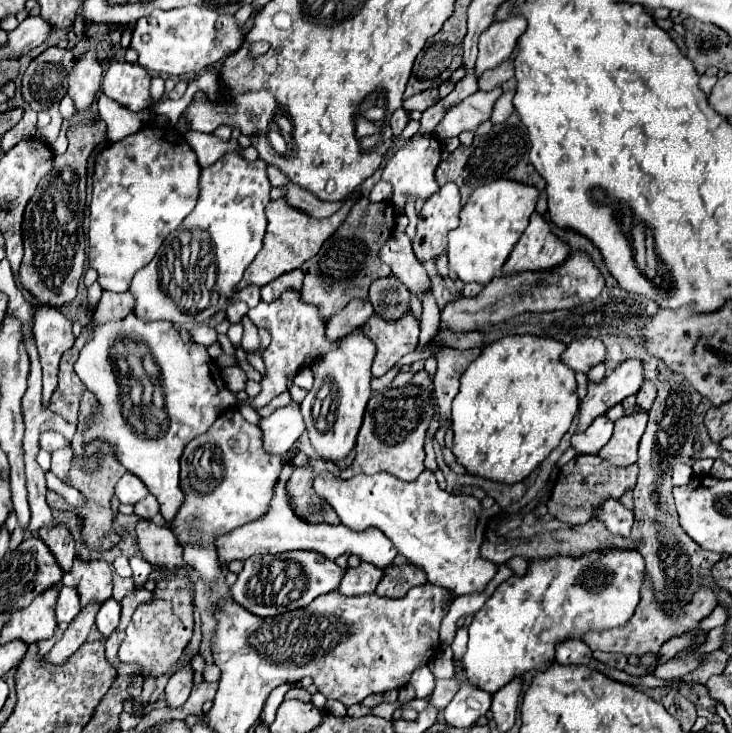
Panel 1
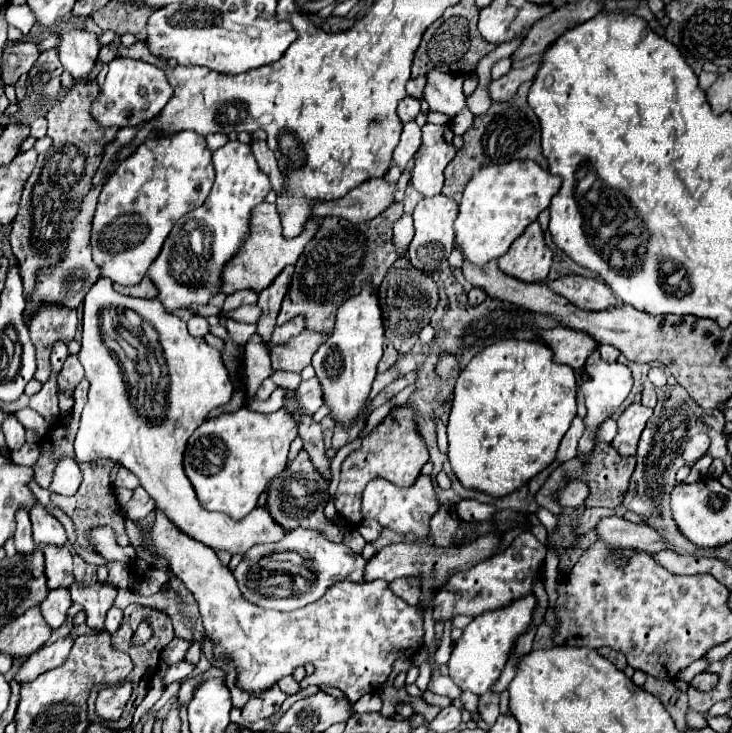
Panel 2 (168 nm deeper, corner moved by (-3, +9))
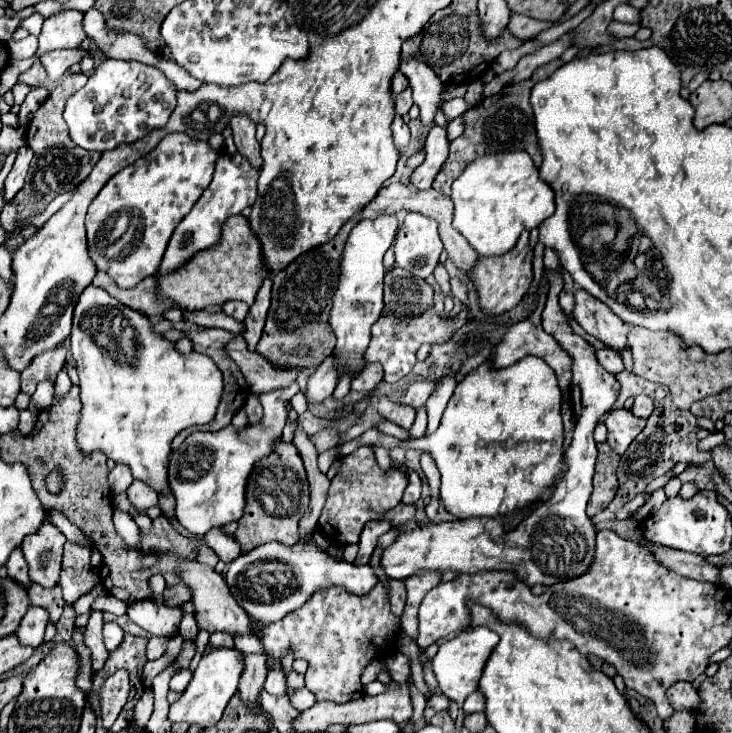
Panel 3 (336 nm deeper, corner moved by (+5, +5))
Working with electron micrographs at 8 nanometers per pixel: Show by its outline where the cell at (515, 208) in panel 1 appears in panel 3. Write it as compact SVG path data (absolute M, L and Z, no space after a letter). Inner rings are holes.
M505 152L495 156L481 156L465 168L465 172L453 182L451 200L455 204L453 228L463 234L463 238L477 250L479 256L501 256L509 252L523 230L537 228L547 216L555 212L555 196L547 182L539 178L539 170L527 152Z

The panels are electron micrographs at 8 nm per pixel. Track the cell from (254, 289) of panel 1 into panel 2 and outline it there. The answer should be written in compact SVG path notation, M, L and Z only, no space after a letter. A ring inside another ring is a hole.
M239 290L235 294L229 294L225 304L223 304L223 310L229 312L229 310L239 308L243 304L257 304L257 292L253 292L253 290Z

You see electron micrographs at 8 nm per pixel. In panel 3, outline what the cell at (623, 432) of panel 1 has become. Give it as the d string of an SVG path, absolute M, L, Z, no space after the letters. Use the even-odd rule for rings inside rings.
M611 410L605 424L609 430L607 444L617 454L623 454L629 448L631 440L645 428L645 420L633 416L631 410Z

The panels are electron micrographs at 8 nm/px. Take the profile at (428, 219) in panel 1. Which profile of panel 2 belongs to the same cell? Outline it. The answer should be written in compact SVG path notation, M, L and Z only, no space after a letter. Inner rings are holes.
M439 194L433 198L423 198L415 210L413 210L413 220L415 220L415 238L409 244L409 262L413 268L423 270L423 272L435 272L451 254L455 246L455 230L453 222L457 218L457 202L449 200L447 196Z

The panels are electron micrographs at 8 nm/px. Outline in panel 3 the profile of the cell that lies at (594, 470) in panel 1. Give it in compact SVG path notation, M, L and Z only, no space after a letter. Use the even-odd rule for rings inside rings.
M597 444L599 456L595 466L595 480L593 480L593 494L589 498L587 514L595 516L597 512L605 510L613 496L617 494L617 464L619 454L615 454L609 444Z

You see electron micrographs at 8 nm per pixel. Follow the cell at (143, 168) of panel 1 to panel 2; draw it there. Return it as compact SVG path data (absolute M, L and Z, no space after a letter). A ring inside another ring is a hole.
M193 130L149 140L117 166L101 190L93 218L93 260L105 278L121 286L139 284L151 262L159 256L175 222L199 208L215 178L211 150Z

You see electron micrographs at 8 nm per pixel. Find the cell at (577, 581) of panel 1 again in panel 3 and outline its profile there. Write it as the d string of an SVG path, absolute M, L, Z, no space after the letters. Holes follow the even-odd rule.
M487 626L467 628L467 630L459 632L455 638L443 642L439 646L439 652L433 656L433 672L435 672L435 678L439 682L441 692L447 698L463 704L465 698L477 690L477 684L481 680L481 672L487 664L489 654L497 646L497 642L499 642L499 636L493 630L489 630Z

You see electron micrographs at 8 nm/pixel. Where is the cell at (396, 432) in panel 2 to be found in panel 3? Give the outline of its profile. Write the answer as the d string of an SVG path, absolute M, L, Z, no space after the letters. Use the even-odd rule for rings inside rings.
M359 446L355 452L341 458L341 468L331 480L329 496L319 518L319 526L333 542L357 544L363 524L375 520L385 510L395 508L401 502L405 486L407 486L405 466L391 466L389 470L383 470L377 464L373 446Z

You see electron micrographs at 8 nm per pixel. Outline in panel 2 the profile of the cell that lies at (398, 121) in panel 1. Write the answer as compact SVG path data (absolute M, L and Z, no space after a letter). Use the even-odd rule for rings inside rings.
M405 96L399 106L397 106L397 116L401 118L401 122L409 122L409 120L415 120L415 116L419 114L419 100L417 98L411 98L411 96Z

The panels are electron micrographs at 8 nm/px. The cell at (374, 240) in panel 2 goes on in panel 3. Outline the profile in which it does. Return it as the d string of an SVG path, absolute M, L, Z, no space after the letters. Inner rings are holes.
M357 218L347 220L347 224L341 226L333 240L301 254L297 260L293 260L293 264L273 274L271 308L263 336L257 346L257 352L273 364L309 368L321 364L333 352L335 336L329 328L329 308L341 274L343 248L355 224Z

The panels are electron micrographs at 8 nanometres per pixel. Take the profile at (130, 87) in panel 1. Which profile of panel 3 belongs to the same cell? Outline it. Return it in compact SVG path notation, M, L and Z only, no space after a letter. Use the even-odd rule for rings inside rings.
M107 58L93 70L89 82L67 100L63 118L77 146L107 152L121 142L135 142L153 128L165 126L177 104L175 92L175 84L159 68Z

